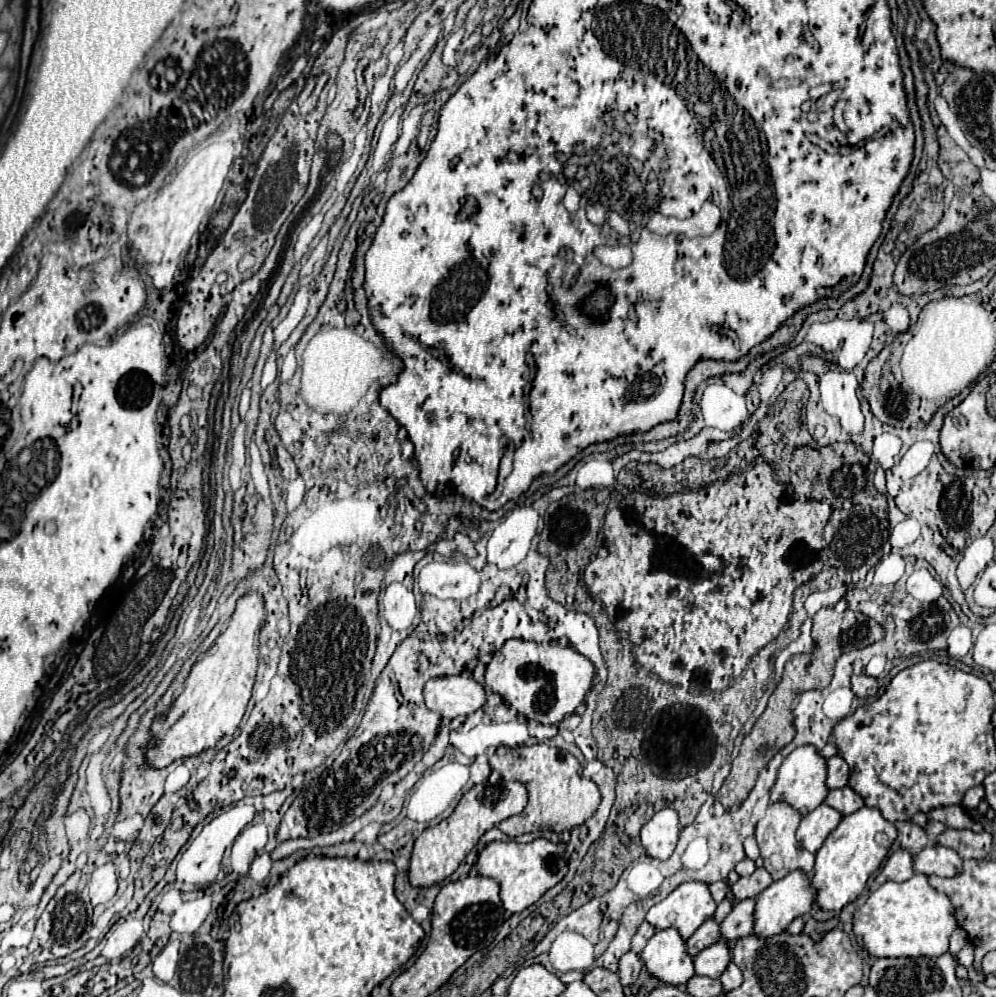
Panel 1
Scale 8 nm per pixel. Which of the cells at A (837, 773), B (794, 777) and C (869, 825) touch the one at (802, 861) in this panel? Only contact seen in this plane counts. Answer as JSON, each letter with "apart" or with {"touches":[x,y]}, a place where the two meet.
{"A":"apart","B":{"touches":[789,804]},"C":{"touches":[813,865]}}

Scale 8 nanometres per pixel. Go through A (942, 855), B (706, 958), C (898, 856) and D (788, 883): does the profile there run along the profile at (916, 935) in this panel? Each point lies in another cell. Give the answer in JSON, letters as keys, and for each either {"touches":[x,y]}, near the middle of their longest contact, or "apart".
{"A":{"touches":[921,872]},"B":"apart","C":{"touches":[895,881]},"D":"apart"}

